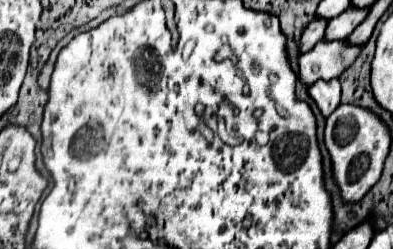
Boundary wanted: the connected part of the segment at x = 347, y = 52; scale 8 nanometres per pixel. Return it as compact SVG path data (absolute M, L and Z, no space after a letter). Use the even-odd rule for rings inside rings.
M347 38L343 40L321 40L313 50L301 54L299 58L299 78L305 84L313 84L319 78L335 78L341 76L343 70L347 70L359 52L363 50L363 44L351 44Z

